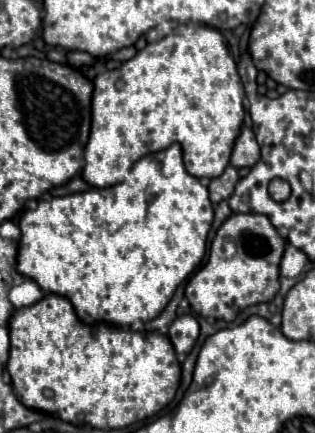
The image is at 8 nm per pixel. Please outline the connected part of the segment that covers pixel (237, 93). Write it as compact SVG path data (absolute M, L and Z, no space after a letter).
M194 23L180 25L178 29L174 29L164 39L160 39L156 43L148 43L130 61L122 63L120 69L112 69L112 71L106 71L106 73L96 75L96 79L94 79L94 91L92 91L92 127L90 127L90 139L88 139L86 147L84 147L82 179L90 187L110 187L110 185L116 185L116 183L120 183L124 179L124 175L130 171L130 167L140 157L144 157L148 153L156 153L160 149L166 149L172 143L180 143L182 145L184 165L186 165L186 171L192 177L198 177L198 179L214 179L214 177L220 177L222 171L226 169L228 161L230 161L230 153L232 153L234 139L240 135L240 129L242 129L242 119L244 119L244 103L242 101L244 101L244 89L242 89L240 77L238 77L238 71L236 71L236 63L234 63L234 59L230 57L228 49L226 49L226 43L224 43L222 33L216 31L216 29L212 29L212 27L206 27L206 25L194 25Z

